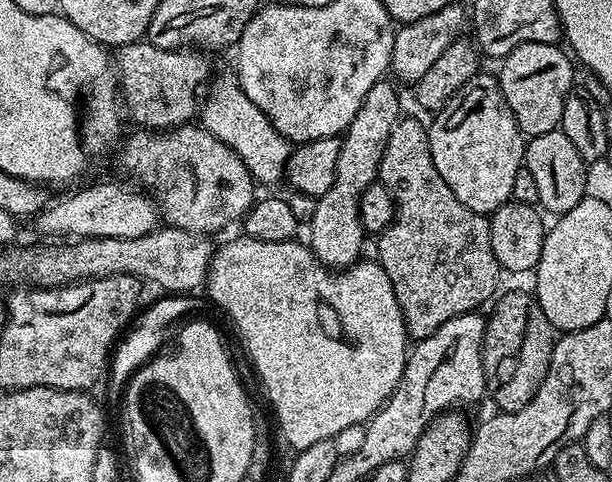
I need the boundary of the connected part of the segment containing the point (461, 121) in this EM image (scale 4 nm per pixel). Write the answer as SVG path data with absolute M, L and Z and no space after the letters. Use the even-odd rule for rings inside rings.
M479 71L450 101L436 110L433 122L428 122L429 146L431 159L435 163L435 171L443 175L443 183L455 191L455 199L476 213L492 215L501 205L506 205L513 196L515 175L523 168L525 160L526 138L515 123L515 115L511 115L511 107L507 107L507 99L503 99L501 84L491 72Z

